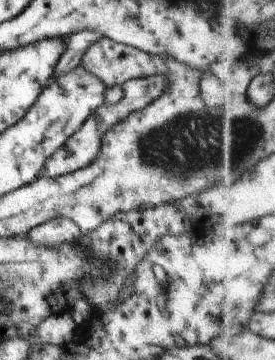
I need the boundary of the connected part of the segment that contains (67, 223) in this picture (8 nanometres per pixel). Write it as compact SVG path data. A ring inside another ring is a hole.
M64 217L50 219L32 228L26 234L32 243L47 247L60 247L62 243L74 242L80 235L78 225Z

